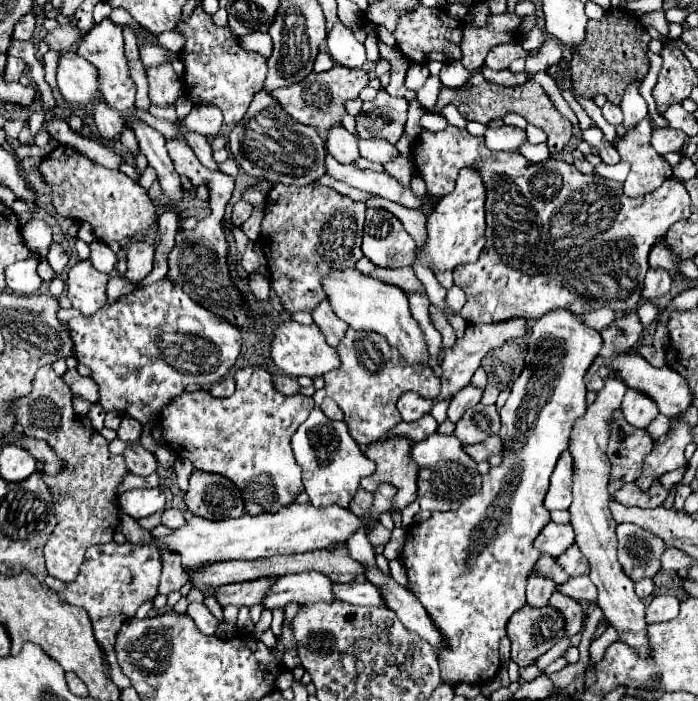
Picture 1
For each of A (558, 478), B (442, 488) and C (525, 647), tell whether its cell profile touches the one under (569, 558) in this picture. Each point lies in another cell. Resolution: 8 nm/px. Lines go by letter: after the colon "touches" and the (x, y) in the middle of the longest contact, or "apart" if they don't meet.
A: apart
B: apart
C: apart

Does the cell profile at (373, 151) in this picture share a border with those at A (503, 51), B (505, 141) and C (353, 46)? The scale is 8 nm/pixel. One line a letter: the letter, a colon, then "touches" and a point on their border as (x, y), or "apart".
A: apart
B: apart
C: apart

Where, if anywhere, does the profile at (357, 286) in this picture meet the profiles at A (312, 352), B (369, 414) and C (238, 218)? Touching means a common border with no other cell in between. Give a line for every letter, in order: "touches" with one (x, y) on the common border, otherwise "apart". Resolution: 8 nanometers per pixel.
A: apart
B: touches (390, 345)
C: apart

